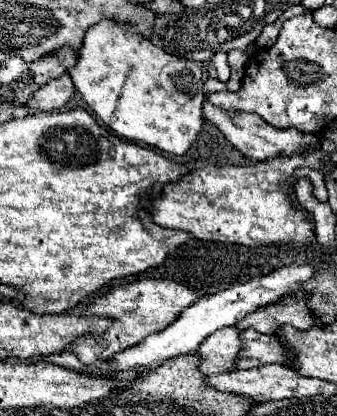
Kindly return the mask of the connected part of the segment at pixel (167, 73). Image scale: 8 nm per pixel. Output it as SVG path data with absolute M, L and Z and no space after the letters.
M101 20L85 34L77 62L67 70L89 108L121 138L185 154L203 124L203 70L193 60L163 52L131 24Z

